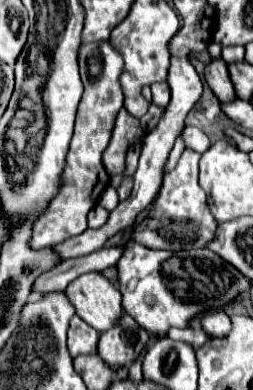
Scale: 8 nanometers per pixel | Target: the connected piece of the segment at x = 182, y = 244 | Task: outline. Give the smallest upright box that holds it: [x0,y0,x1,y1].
[132,149,218,251]

